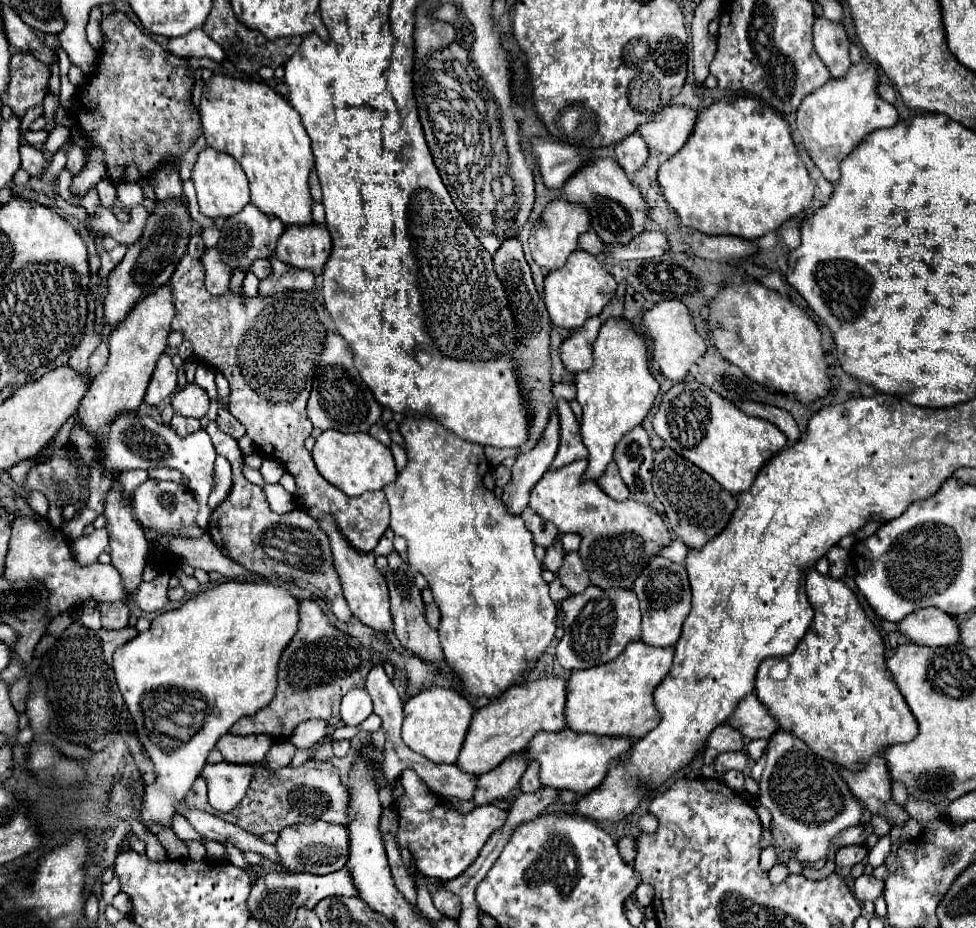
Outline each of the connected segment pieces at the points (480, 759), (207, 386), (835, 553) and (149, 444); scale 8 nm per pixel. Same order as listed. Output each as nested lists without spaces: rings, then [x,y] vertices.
[[[541,678],[535,682],[511,686],[499,698],[491,700],[487,706],[473,714],[467,738],[463,742],[461,754],[455,766],[461,772],[481,776],[499,766],[509,754],[521,752],[539,730],[559,732],[565,724],[565,686],[563,678]]]
[[[198,364],[194,380],[196,384],[201,386],[207,392],[210,399],[218,399],[215,384],[215,373],[211,367],[204,364]]]
[[[833,546],[829,552],[827,552],[827,560],[831,564],[831,570],[829,570],[829,576],[833,578],[841,578],[845,574],[845,568],[847,568],[847,558],[849,558],[849,552],[843,550],[841,546]]]
[[[123,410],[115,416],[115,420],[109,424],[109,434],[101,442],[105,466],[113,472],[123,470],[135,470],[135,468],[155,468],[155,466],[169,466],[179,468],[189,480],[191,490],[195,492],[195,500],[199,502],[199,512],[196,523],[205,531],[208,530],[212,511],[208,506],[208,497],[211,494],[211,470],[215,462],[215,448],[211,446],[211,438],[203,428],[199,428],[195,434],[189,434],[185,438],[177,436],[171,424],[157,422],[151,414],[141,410]]]

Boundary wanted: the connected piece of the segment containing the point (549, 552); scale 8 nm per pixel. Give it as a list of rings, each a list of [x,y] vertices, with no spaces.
[[[559,539],[552,548],[546,550],[543,562],[545,568],[557,573],[562,566],[565,555],[566,553],[563,550],[561,539]]]

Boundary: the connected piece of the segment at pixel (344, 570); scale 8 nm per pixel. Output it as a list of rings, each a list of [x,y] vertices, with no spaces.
[[[331,516],[319,520],[319,526],[323,526],[323,530],[327,530],[327,536],[331,538],[335,568],[337,568],[337,574],[341,578],[343,594],[345,594],[345,600],[349,604],[351,614],[355,618],[359,618],[365,626],[373,628],[375,632],[393,634],[393,620],[391,620],[391,610],[389,610],[387,582],[379,574],[379,570],[375,568],[375,556],[373,554],[355,554],[355,550],[351,550],[351,546],[347,546],[347,542],[343,542],[343,536],[339,534],[339,530],[335,530],[335,522],[333,522]]]

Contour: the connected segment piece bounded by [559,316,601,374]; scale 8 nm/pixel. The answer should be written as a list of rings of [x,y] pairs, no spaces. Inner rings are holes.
[[[597,316],[587,318],[587,322],[581,328],[577,328],[567,340],[563,340],[559,354],[569,372],[577,374],[581,370],[591,368],[593,364],[593,350],[591,350],[593,344],[591,342],[597,338],[599,328],[601,328],[601,320]]]

